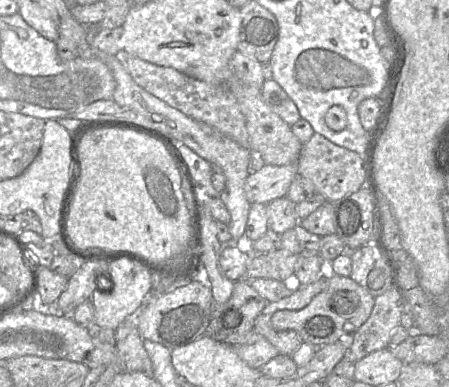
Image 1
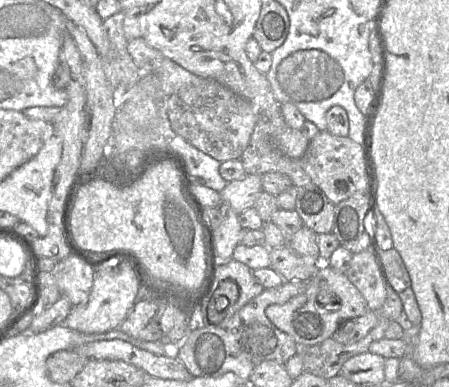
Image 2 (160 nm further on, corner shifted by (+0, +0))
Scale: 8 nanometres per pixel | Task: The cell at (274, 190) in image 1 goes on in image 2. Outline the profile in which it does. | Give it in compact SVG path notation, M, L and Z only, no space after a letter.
M247 174L241 180L228 182L219 194L222 202L229 204L237 214L240 214L254 206L262 190L261 175Z

